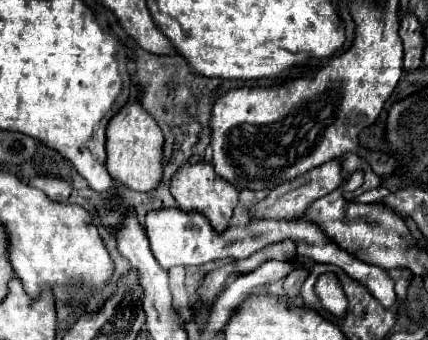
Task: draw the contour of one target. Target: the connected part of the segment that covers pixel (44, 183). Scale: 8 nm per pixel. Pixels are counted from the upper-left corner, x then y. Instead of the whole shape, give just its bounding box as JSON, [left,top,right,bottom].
[29,175,71,201]

